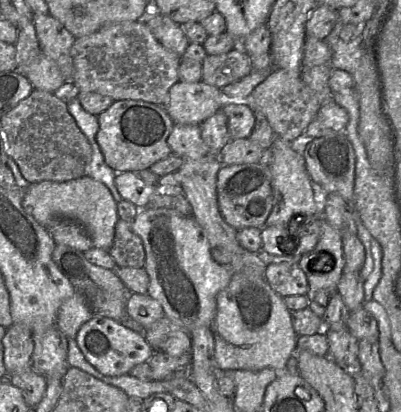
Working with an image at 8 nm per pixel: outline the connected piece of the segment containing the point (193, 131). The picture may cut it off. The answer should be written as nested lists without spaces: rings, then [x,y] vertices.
[[[174,123],[168,137],[172,153],[190,159],[201,159],[209,155],[209,149],[202,140],[200,128],[200,125]]]

